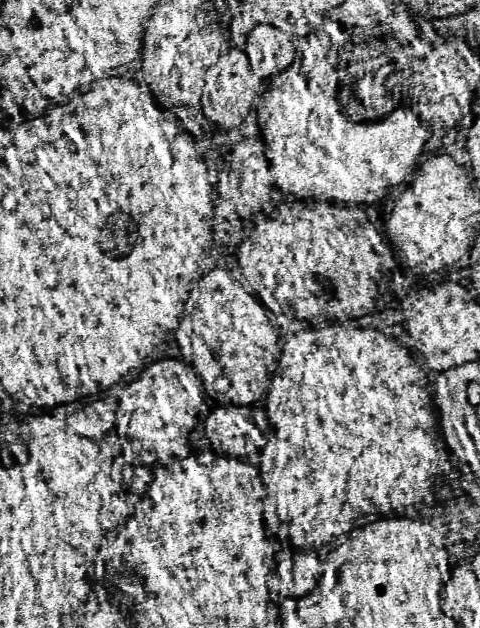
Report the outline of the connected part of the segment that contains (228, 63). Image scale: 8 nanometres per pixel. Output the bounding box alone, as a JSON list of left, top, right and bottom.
[201,50,259,126]

